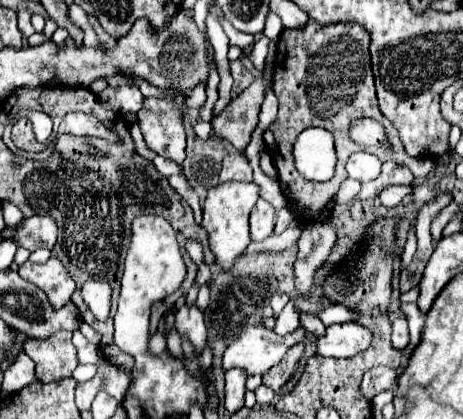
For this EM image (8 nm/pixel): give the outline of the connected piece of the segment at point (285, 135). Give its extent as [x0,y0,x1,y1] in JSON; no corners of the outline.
[264,19,384,217]

